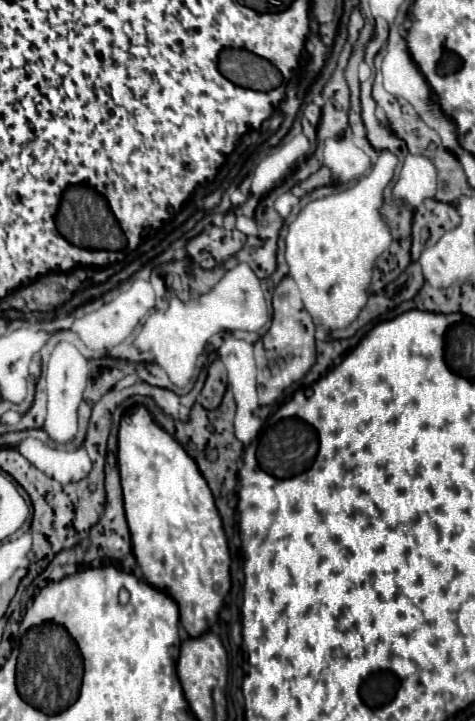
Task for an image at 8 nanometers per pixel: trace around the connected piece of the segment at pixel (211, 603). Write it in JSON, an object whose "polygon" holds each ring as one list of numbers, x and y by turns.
{"polygon":[[136,404,132,414,120,421,117,466,123,493,126,520,132,534,132,552,144,578,158,590,166,590,178,604,184,630,194,636,208,630,216,620,224,596,230,590,230,550,222,528,214,496,200,474,196,462,186,454,180,442,156,424,144,404]]}

